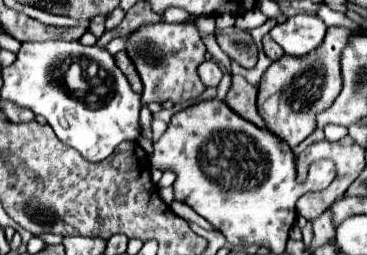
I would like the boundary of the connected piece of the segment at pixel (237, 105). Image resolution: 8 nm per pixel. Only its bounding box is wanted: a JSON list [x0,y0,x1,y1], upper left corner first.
[226,77,268,129]

